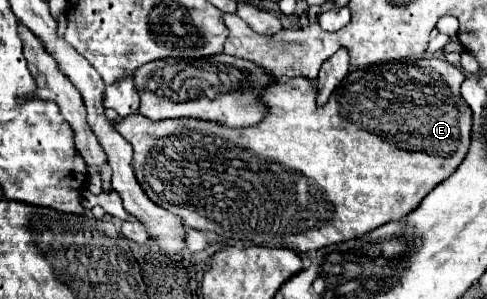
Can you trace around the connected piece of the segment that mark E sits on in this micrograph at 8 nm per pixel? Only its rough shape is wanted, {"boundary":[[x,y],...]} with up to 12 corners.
{"boundary":[[443,59],[303,77],[265,117],[117,131],[191,229],[301,253],[403,219],[465,159]]}

